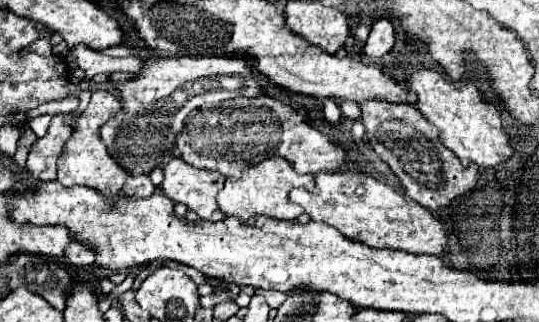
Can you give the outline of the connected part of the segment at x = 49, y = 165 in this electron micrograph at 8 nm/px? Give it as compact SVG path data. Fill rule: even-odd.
M55 115L51 119L47 135L33 143L27 157L27 171L33 179L53 181L57 177L55 163L61 157L61 147L65 145L65 139L69 139L69 131L73 131L71 125L63 123L67 117L71 115Z

